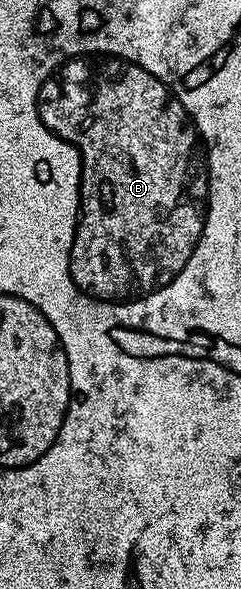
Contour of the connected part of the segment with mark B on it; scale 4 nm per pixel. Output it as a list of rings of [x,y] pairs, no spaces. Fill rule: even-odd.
[[[84,55],[63,62],[37,90],[37,104],[39,118],[48,131],[69,142],[83,158],[81,212],[71,248],[75,286],[90,297],[115,303],[115,293],[111,293],[115,285],[152,285],[154,289],[168,285],[175,278],[171,274],[171,245],[179,237],[171,237],[171,217],[167,217],[167,229],[163,229],[163,221],[155,221],[155,213],[175,209],[171,185],[207,185],[205,149],[183,104],[140,65],[106,55]],[[159,249],[167,249],[167,257],[155,257]],[[159,269],[167,269],[167,273],[159,277]]]

